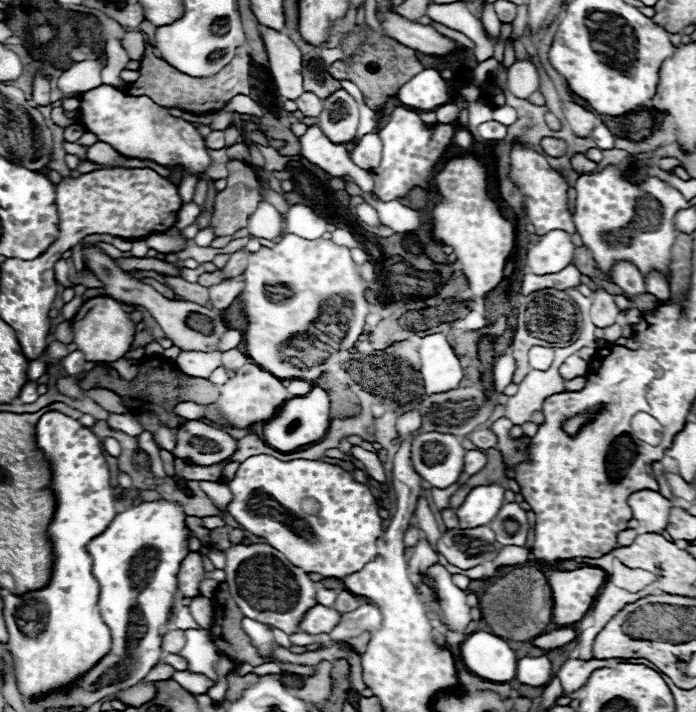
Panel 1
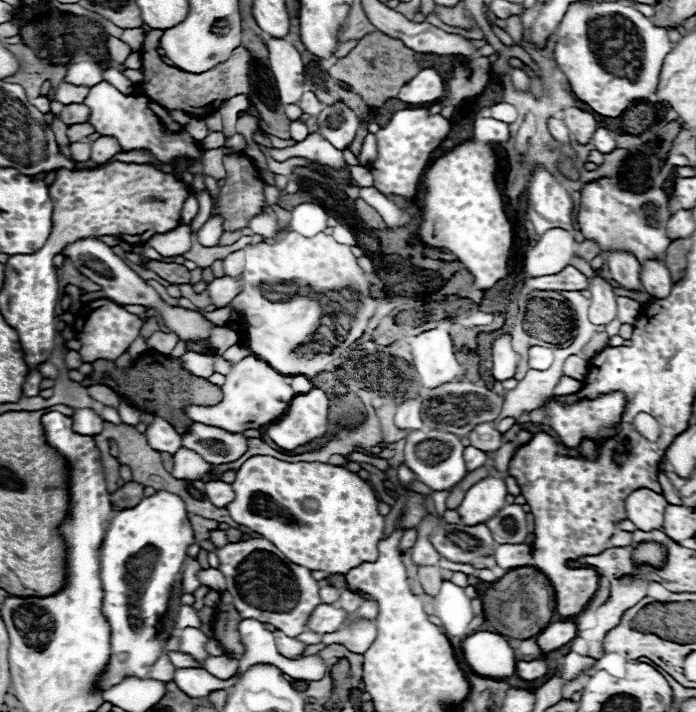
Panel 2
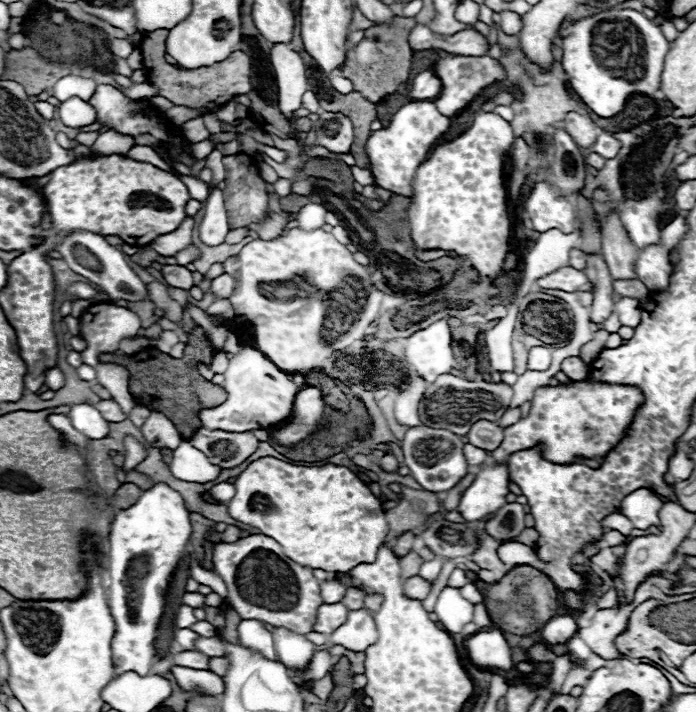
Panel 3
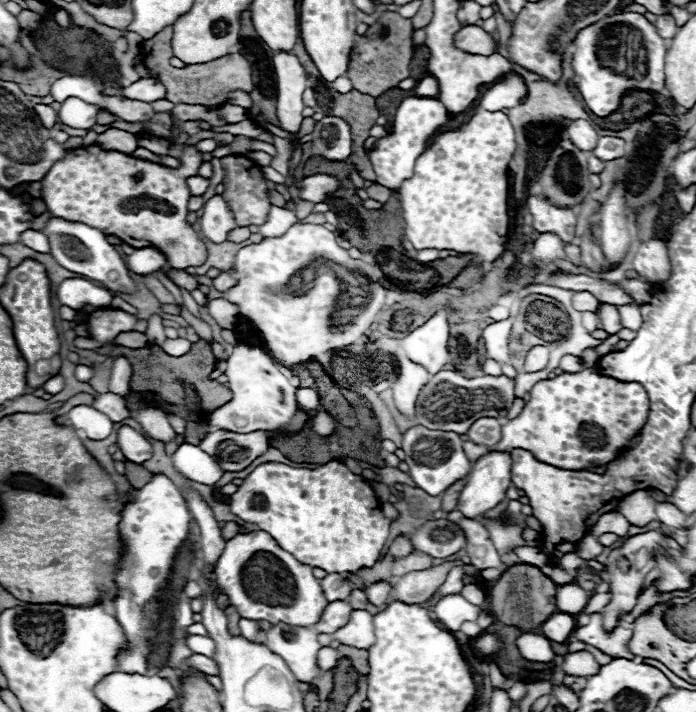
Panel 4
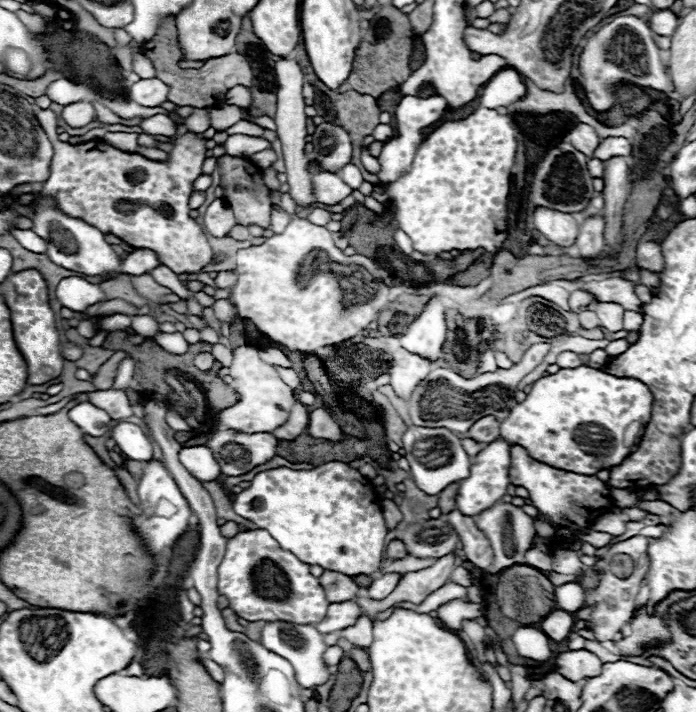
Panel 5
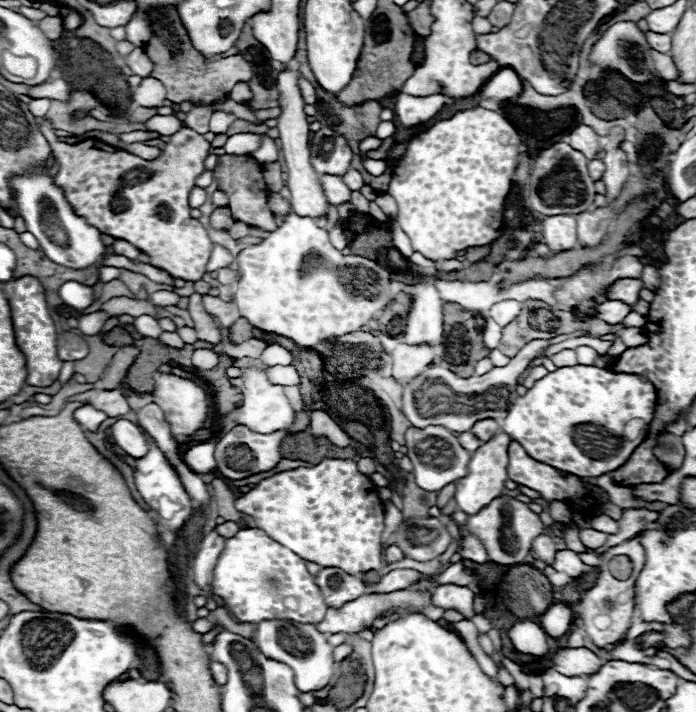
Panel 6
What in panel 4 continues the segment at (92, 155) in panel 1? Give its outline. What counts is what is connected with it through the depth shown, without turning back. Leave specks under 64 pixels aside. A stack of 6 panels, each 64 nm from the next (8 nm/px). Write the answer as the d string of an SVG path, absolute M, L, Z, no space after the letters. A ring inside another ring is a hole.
M110 128L110 130L102 132L102 134L98 134L98 144L104 150L116 150L116 152L124 152L124 154L132 154L138 148L136 134L116 130L116 128Z

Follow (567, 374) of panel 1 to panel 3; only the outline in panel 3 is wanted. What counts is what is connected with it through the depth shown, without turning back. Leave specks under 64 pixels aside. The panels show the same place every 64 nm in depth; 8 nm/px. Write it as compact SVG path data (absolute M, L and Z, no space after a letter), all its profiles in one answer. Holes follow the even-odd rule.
M572 356L572 358L566 358L564 362L562 362L562 372L568 376L568 378L572 378L572 380L584 380L586 378L586 374L588 374L588 366L584 364L584 360L582 358L578 358L578 356Z

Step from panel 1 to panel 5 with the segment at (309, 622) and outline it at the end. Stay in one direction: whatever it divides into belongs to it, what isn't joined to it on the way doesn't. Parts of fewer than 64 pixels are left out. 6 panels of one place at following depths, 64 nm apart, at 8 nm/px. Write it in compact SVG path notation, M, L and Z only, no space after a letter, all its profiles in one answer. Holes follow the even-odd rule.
M348 600L348 602L342 602L342 604L330 604L328 606L328 612L324 616L324 620L320 620L316 626L318 632L322 634L330 634L330 632L340 632L348 626L354 626L356 620L364 614L364 610L354 602L354 600Z

